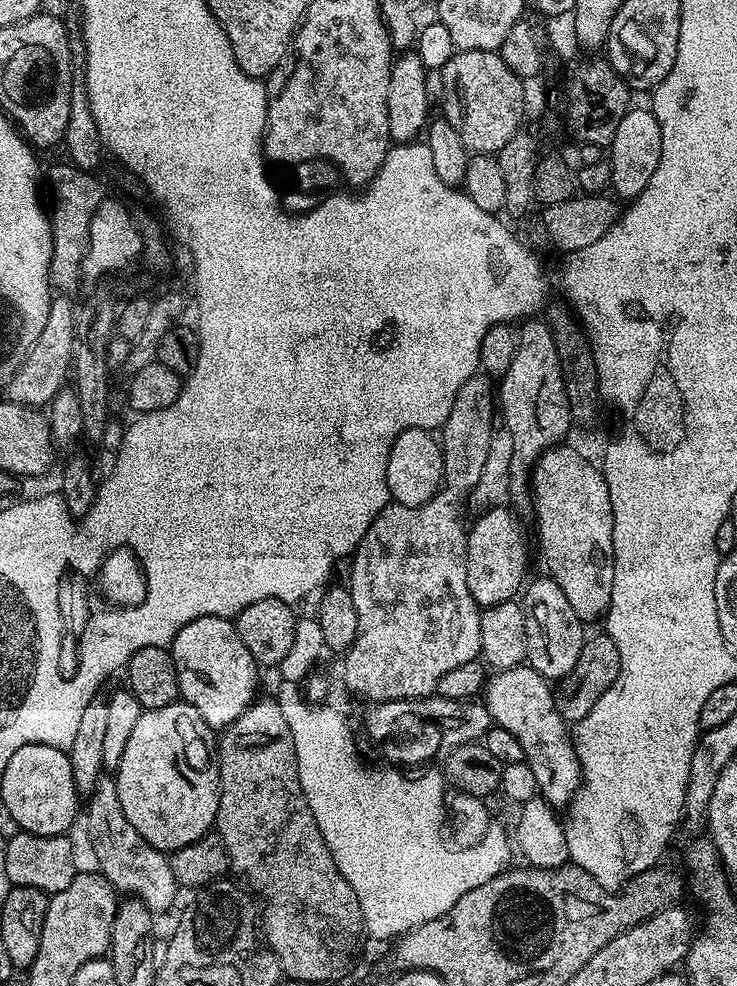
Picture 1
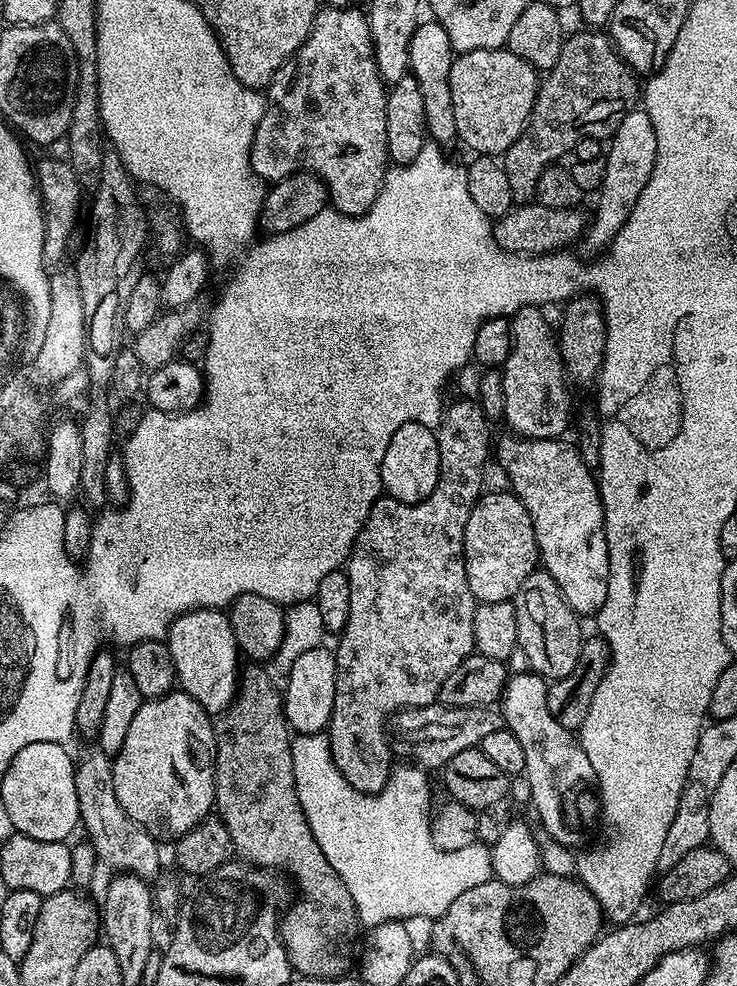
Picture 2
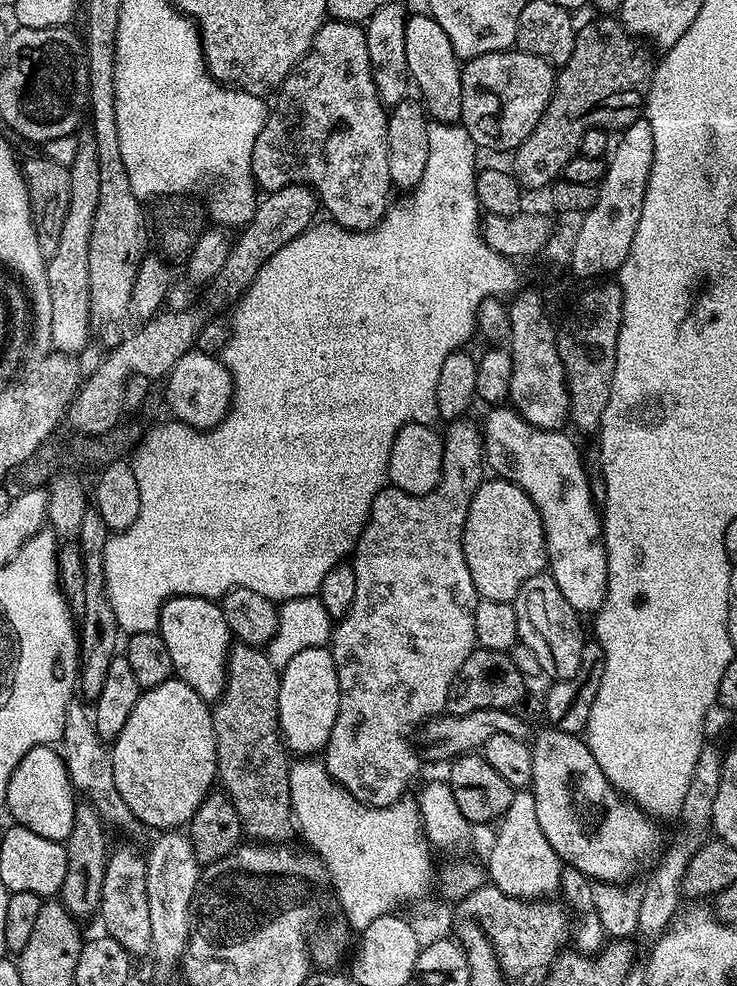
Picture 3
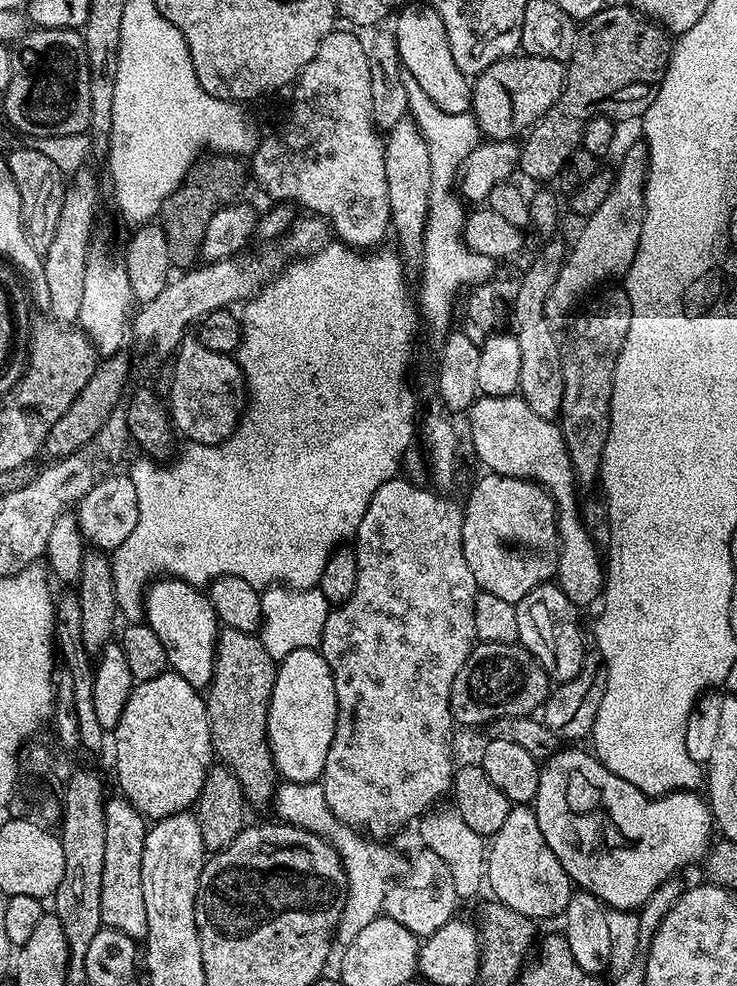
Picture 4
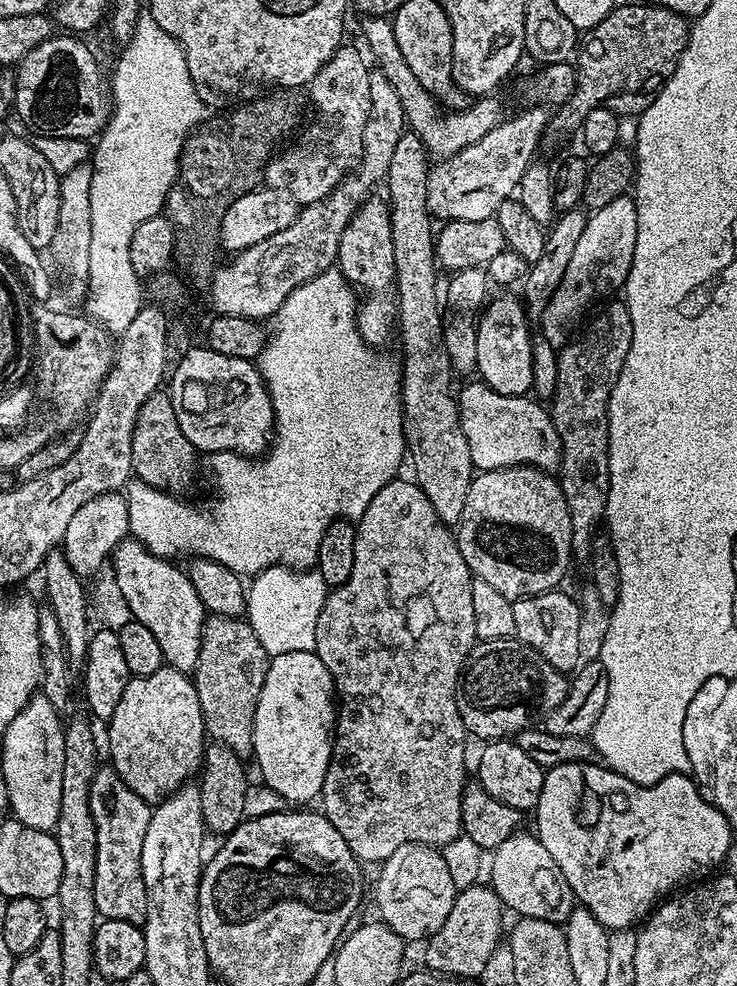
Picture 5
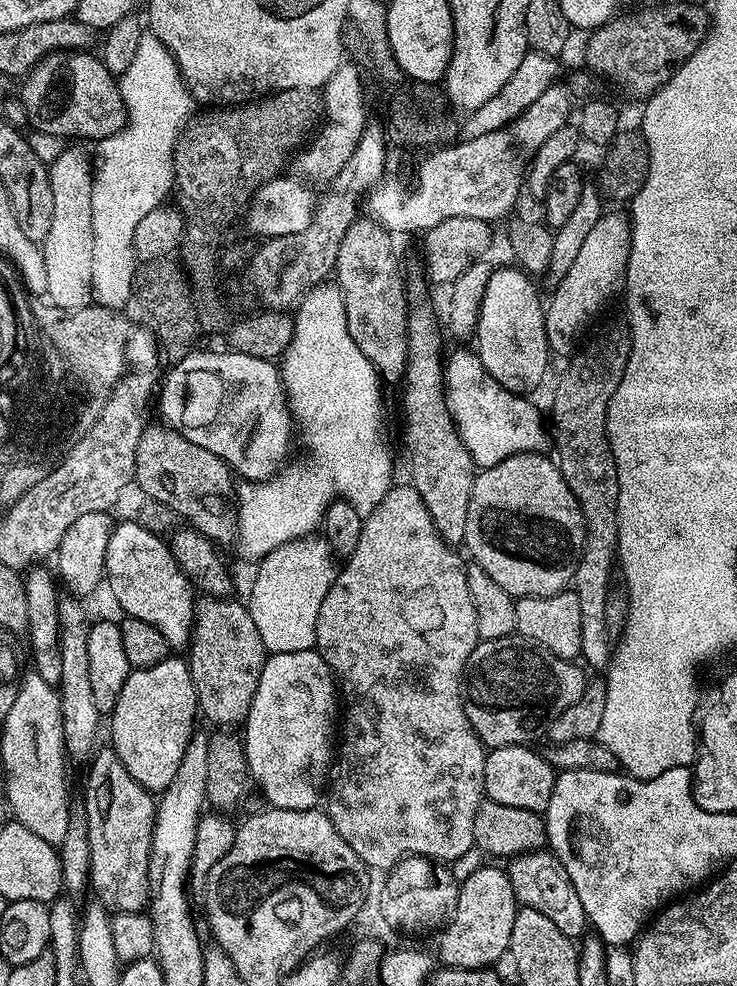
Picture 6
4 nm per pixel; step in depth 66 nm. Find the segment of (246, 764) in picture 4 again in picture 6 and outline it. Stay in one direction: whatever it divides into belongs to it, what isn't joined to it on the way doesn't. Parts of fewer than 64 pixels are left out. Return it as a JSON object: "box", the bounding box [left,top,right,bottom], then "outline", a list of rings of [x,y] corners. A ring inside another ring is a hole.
{"box":[186,595,266,726],"outline":[[[201,595],[196,600],[196,613],[192,619],[192,639],[186,645],[186,659],[188,661],[188,669],[190,670],[190,678],[194,682],[194,690],[196,691],[196,706],[201,717],[204,716],[210,723],[216,724],[212,726],[240,726],[248,718],[250,710],[250,702],[254,702],[254,690],[258,690],[258,678],[262,674],[262,666],[266,659],[264,643],[262,642],[262,634],[258,634],[258,630],[254,626],[254,618],[248,613],[247,603],[236,601],[236,598],[225,598],[222,596],[206,596]]]}

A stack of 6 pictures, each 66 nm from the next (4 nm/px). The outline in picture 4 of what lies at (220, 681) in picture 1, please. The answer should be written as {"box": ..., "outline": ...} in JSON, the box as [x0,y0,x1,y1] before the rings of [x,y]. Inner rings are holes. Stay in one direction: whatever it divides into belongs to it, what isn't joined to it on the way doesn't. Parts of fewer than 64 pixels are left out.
{"box":[143,578,218,690],"outline":[[[175,578],[153,579],[146,588],[143,619],[162,641],[162,647],[166,649],[169,669],[178,673],[182,678],[186,678],[186,682],[190,682],[190,686],[194,686],[197,690],[207,689],[214,674],[218,635],[218,621],[214,614],[214,606],[210,606],[207,595],[197,585],[187,584],[184,580]]]}

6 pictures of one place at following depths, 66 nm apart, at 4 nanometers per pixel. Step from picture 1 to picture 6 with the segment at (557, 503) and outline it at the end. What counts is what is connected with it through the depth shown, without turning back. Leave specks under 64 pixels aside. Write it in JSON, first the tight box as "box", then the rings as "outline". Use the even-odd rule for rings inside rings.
{"box":[444,351,550,470],"outline":[[[449,351],[444,361],[444,393],[454,426],[470,450],[477,469],[483,470],[519,452],[547,453],[550,432],[546,420],[524,394],[508,392],[487,373],[475,351]]]}

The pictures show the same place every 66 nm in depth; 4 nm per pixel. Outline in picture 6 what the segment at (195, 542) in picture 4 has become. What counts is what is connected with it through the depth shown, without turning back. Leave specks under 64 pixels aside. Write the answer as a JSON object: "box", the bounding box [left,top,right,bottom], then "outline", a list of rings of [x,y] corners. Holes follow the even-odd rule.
{"box":[234,282,394,562],"outline":[[[325,282],[299,301],[294,312],[293,340],[278,367],[284,380],[288,410],[298,429],[298,440],[304,443],[308,457],[301,464],[289,463],[268,480],[244,482],[237,487],[234,548],[253,562],[263,560],[286,542],[313,535],[321,527],[326,510],[334,501],[348,500],[363,518],[369,516],[394,487],[392,452],[384,445],[382,381],[376,367],[369,362],[366,354],[362,354],[362,350],[358,350],[358,346],[354,346],[354,338],[350,338],[344,299],[335,283]]]}

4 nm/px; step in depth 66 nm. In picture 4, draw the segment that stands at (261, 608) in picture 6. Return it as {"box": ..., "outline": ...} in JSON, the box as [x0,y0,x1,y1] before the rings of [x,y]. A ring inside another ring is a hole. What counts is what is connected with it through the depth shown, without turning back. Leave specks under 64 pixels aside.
{"box":[258,586,330,661],"outline":[[[269,586],[261,591],[260,601],[264,620],[260,623],[258,635],[272,660],[282,661],[286,654],[294,654],[294,650],[319,649],[322,630],[330,611],[328,599],[321,594],[319,587],[298,589]]]}

